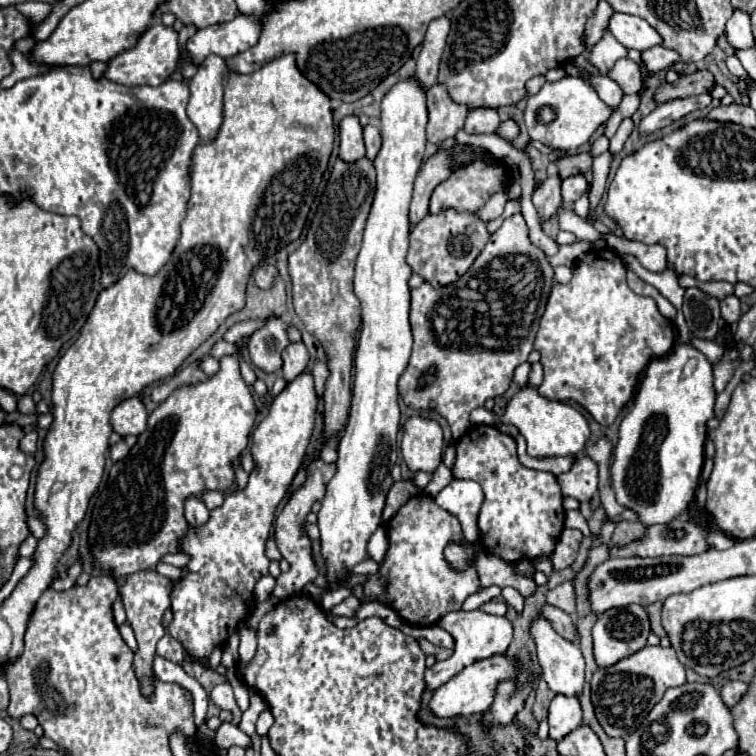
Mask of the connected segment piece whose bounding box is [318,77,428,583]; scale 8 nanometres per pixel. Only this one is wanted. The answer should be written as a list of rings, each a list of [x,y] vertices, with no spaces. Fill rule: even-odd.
[[[412,77],[408,81],[396,83],[382,101],[382,117],[380,117],[380,133],[382,133],[382,149],[374,159],[376,167],[376,195],[374,203],[366,221],[362,249],[356,259],[356,275],[354,275],[354,293],[362,305],[362,325],[360,337],[354,355],[354,375],[352,411],[344,435],[338,447],[338,461],[336,461],[336,475],[328,483],[326,497],[322,499],[322,509],[318,511],[318,529],[322,541],[322,555],[328,563],[328,581],[336,583],[340,577],[346,575],[346,569],[354,567],[362,559],[366,559],[366,543],[376,527],[382,523],[382,507],[388,489],[392,487],[390,469],[398,461],[398,429],[400,429],[400,393],[398,393],[398,379],[408,367],[410,353],[412,353],[412,329],[410,329],[410,287],[408,279],[412,277],[412,269],[406,263],[408,251],[408,235],[410,235],[410,201],[412,201],[412,187],[416,173],[424,159],[426,139],[426,91],[420,83]]]

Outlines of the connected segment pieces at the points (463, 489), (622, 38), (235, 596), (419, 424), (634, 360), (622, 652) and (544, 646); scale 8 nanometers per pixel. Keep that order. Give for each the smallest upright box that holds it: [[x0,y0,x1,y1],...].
[[434,479,484,543],[610,13,660,51],[168,371,316,659],[402,415,444,471],[534,249,676,425],[592,605,650,667],[530,613,584,695]]

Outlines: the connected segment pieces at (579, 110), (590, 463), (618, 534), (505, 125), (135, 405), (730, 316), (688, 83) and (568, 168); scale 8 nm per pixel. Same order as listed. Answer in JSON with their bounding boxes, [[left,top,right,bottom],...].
[[524,75,612,151],[558,455,598,503],[612,521,646,545],[496,119,520,141],[110,397,148,437],[720,295,740,323],[654,71,714,103],[558,151,592,179]]

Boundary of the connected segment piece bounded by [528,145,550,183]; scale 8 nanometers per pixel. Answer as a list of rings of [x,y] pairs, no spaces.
[[[532,145],[528,147],[528,153],[532,155],[532,169],[534,169],[534,173],[536,173],[536,181],[538,183],[542,183],[546,177],[548,177],[548,173],[546,173],[546,167],[548,167],[548,155],[542,155],[538,149],[534,149]]]

